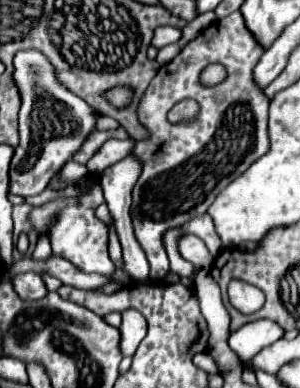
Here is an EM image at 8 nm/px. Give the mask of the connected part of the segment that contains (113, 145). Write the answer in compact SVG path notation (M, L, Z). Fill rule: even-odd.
M111 139L103 145L103 149L99 153L95 153L95 157L91 159L91 163L87 163L87 169L89 173L101 173L103 169L107 169L109 165L121 161L123 157L131 155L135 143L131 139L125 139L125 141L117 141L117 139Z

